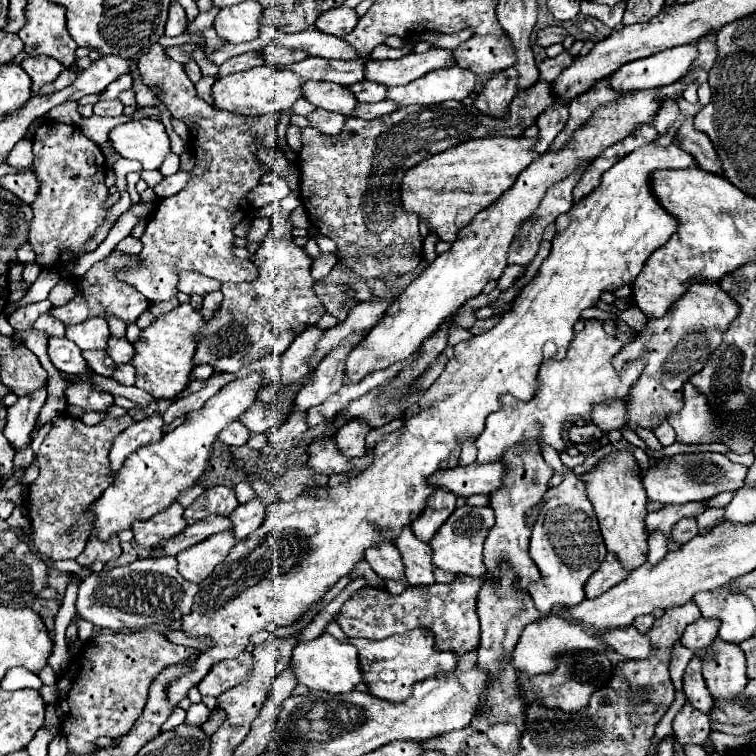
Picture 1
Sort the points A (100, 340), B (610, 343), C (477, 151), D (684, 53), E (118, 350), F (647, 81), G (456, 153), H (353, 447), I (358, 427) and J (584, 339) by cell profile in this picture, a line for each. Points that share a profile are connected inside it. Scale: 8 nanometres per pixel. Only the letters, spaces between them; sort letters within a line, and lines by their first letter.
A
B J
C G
D F
E
H I

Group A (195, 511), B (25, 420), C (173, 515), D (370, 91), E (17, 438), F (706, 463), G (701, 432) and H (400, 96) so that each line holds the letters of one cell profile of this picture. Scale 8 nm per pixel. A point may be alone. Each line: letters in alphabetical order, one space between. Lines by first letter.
A
B E
C
D
F
G
H

